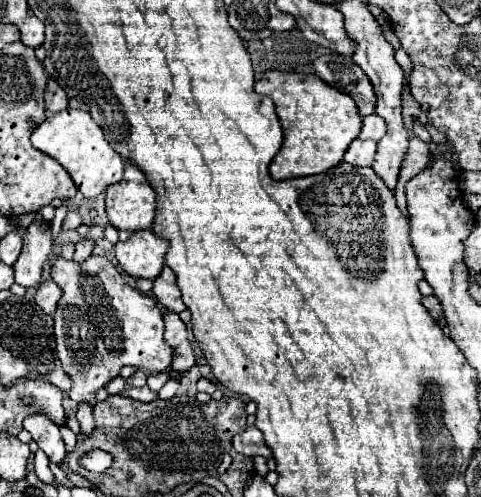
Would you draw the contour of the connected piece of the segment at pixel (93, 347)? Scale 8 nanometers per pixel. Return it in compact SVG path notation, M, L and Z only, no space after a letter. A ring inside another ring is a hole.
M90 255L82 263L58 257L50 277L62 289L54 313L54 337L62 369L72 381L70 399L94 407L98 403L96 391L118 377L124 365L146 373L170 367L172 351L164 343L164 321L156 301L128 285L106 257Z

